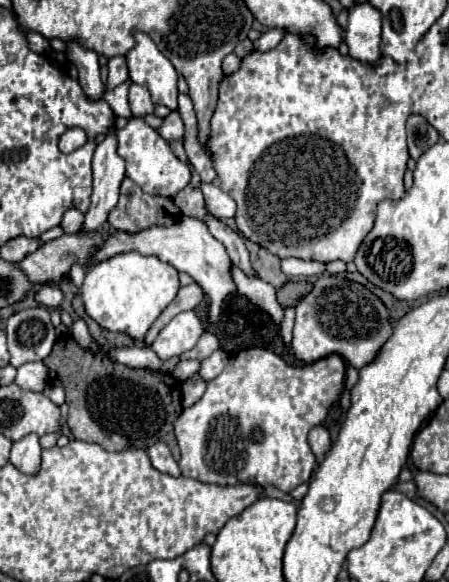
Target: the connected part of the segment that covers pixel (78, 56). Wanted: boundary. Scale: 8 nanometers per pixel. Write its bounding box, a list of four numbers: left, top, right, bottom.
[65,40,103,98]

